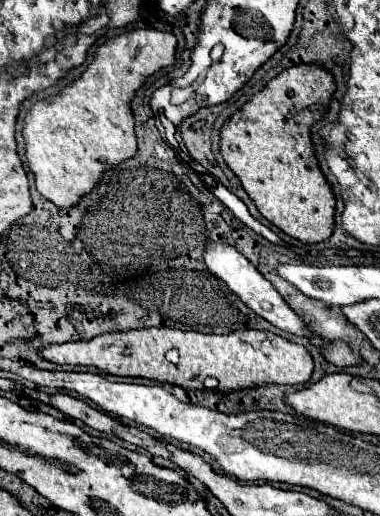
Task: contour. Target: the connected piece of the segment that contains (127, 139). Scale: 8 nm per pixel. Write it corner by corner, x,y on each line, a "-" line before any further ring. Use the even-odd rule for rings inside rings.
137,28
107,40
83,76
61,94
31,106
23,136
27,162
35,172
37,190
53,204
73,208
81,196
99,184
103,172
137,154
131,100
147,76
175,64
177,38
153,28

